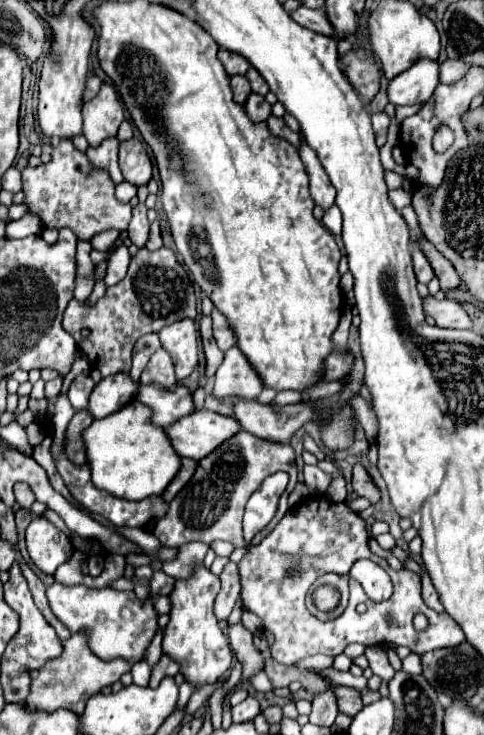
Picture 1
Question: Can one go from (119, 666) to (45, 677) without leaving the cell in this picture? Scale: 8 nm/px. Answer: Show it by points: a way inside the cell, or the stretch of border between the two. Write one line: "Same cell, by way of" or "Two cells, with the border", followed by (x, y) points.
Same cell, by way of (82, 676)

